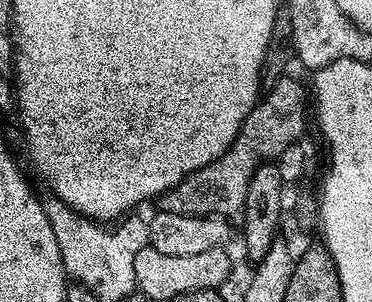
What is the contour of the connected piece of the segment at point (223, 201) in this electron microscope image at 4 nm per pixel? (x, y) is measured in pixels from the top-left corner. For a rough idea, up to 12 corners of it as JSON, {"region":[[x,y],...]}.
{"region":[[282,75],[230,148],[161,212],[241,218],[258,166],[306,133],[308,89]]}

